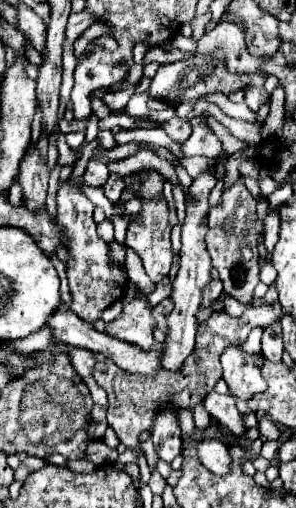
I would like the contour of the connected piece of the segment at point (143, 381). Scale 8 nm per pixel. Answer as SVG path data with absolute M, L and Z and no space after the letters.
M278 302L276 304L264 304L264 306L252 306L248 308L240 318L232 318L226 312L214 312L206 322L202 322L198 326L198 334L196 334L196 348L194 354L190 354L190 358L186 360L186 366L182 368L182 374L174 374L168 370L156 370L154 374L130 374L122 368L118 368L116 364L112 364L112 360L106 362L96 362L94 364L94 378L98 382L98 386L102 386L108 394L108 426L116 432L116 436L120 438L122 444L126 446L140 446L138 436L142 432L148 432L152 422L154 422L154 414L158 410L154 410L158 405L174 404L177 408L194 408L198 402L214 390L216 382L222 378L222 366L220 366L220 356L228 346L240 346L246 342L248 334L252 328L258 326L268 326L278 318Z

